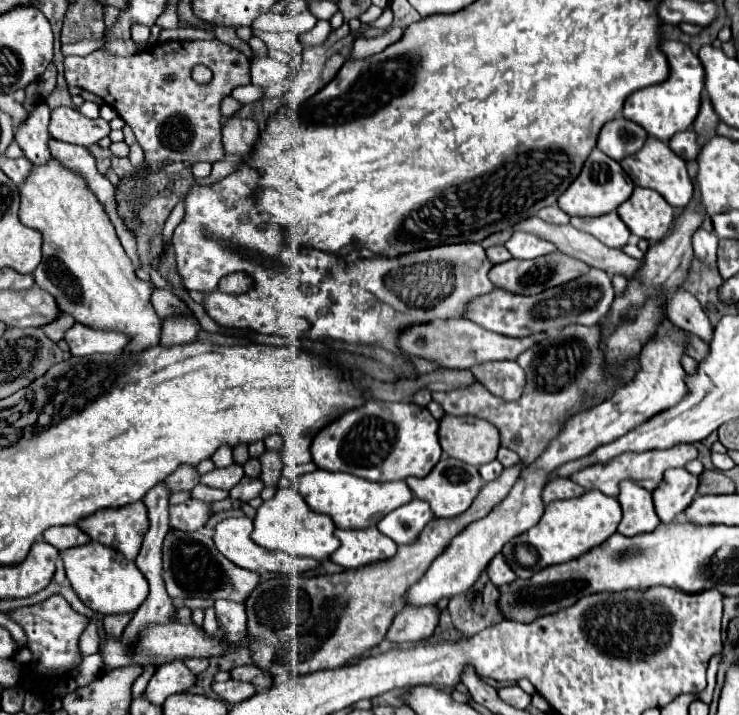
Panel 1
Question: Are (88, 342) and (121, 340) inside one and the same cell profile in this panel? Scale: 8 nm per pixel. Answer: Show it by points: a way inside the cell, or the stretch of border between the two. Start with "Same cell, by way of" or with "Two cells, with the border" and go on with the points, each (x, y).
Same cell, by way of (104, 347)

